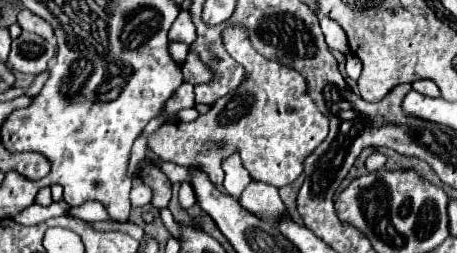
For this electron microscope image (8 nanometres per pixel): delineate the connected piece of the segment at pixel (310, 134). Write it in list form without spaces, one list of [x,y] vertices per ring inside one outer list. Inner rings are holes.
[[[227,28],[227,52],[245,68],[247,102],[237,102],[237,90],[219,98],[211,110],[193,122],[165,122],[149,136],[149,148],[165,161],[181,166],[199,162],[211,182],[221,188],[225,172],[221,168],[227,152],[239,152],[243,166],[257,182],[275,188],[287,186],[303,172],[303,160],[315,150],[329,132],[329,120],[317,110],[307,94],[305,80],[299,72],[257,54],[243,28]],[[223,142],[223,146],[219,146]]]

